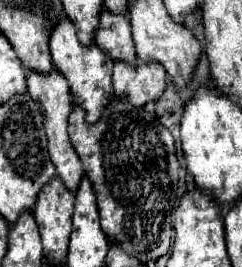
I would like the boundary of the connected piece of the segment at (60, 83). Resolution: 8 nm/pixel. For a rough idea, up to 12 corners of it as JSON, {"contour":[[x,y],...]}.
{"contour":[[28,72],[58,178],[74,194],[84,168],[68,140],[70,88]]}

